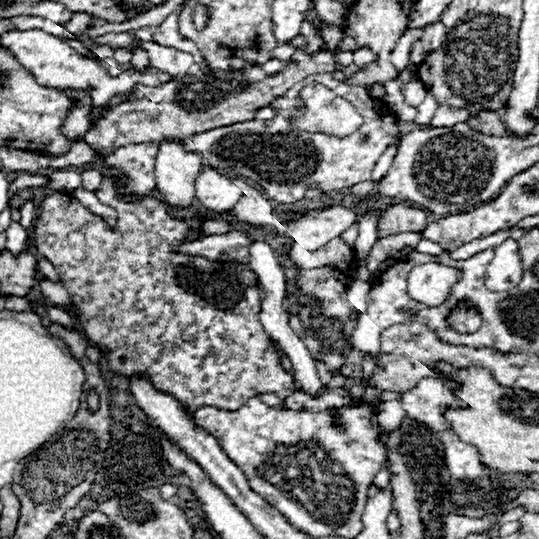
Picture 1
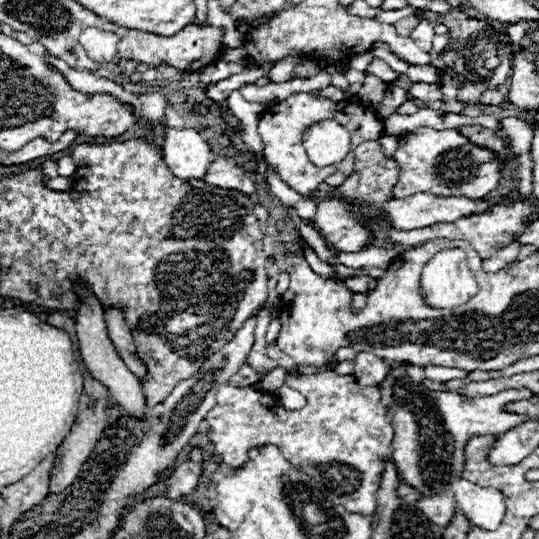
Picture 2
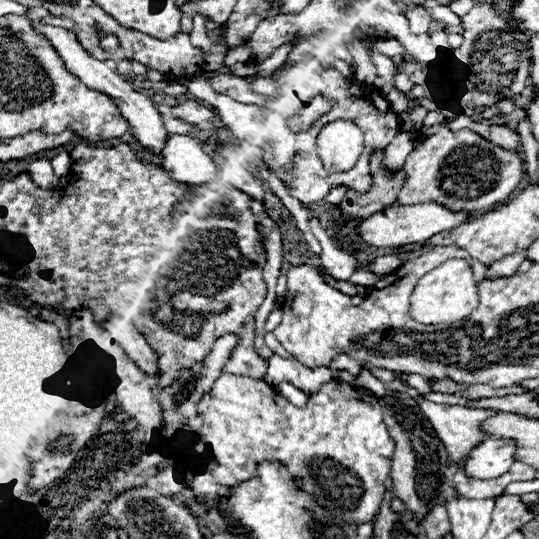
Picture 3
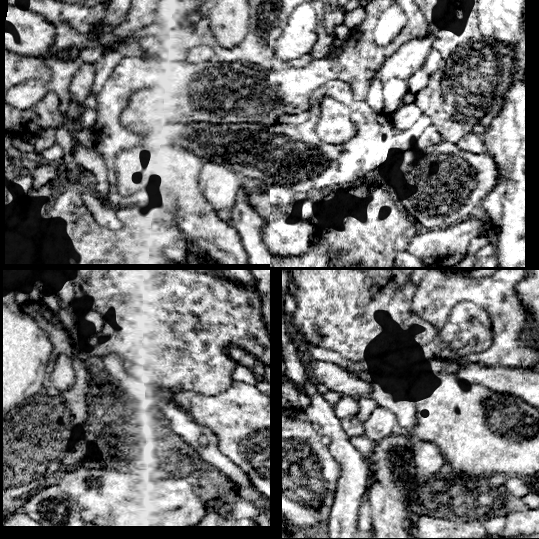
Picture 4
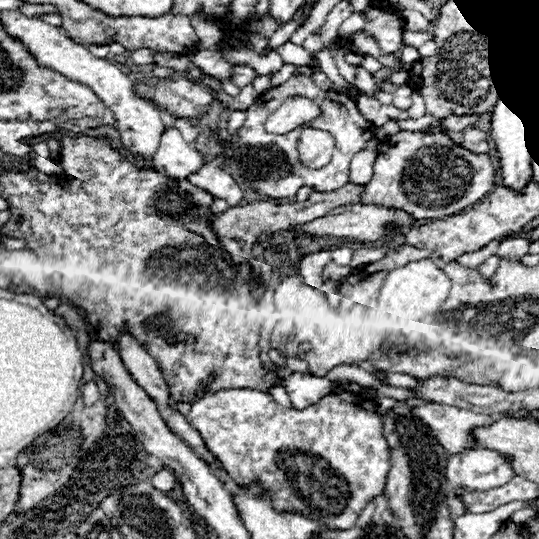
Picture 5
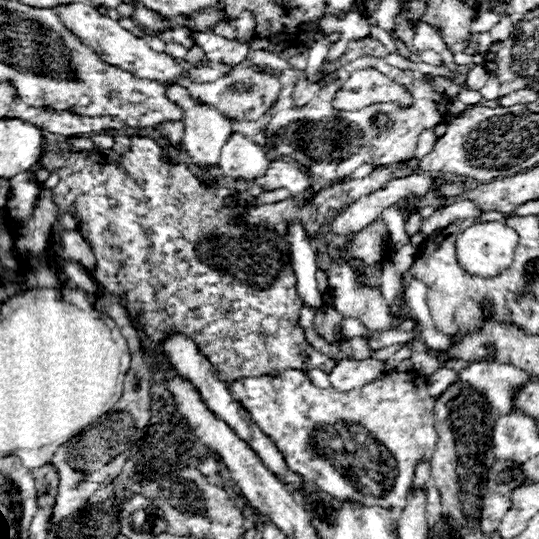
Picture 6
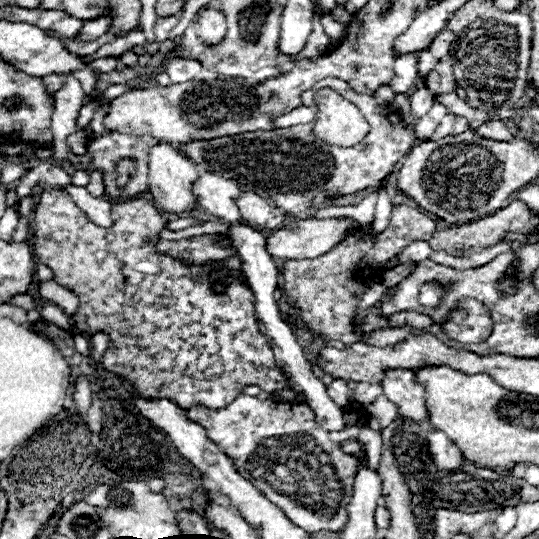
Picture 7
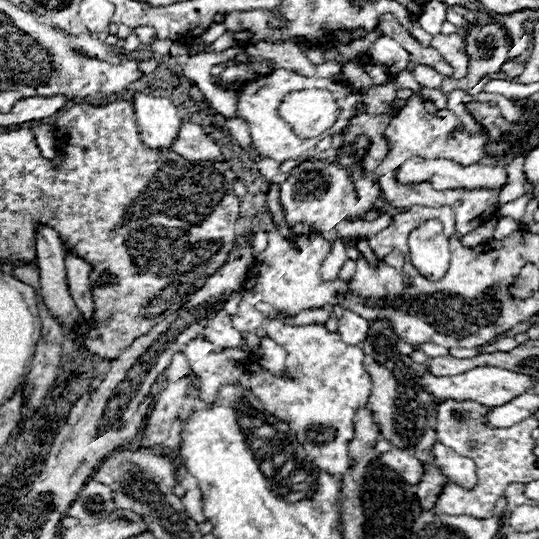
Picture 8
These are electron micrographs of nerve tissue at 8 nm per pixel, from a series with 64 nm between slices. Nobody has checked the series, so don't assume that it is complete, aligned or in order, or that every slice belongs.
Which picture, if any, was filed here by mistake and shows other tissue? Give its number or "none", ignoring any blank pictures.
none

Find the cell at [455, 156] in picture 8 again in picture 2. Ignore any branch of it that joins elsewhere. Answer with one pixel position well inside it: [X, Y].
[439, 161]

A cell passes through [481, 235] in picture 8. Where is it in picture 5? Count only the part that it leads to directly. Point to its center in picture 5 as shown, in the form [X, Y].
[473, 262]

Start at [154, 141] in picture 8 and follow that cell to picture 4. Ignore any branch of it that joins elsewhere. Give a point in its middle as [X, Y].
[220, 186]

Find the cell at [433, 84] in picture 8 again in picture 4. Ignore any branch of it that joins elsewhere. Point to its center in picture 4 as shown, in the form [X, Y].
[405, 118]

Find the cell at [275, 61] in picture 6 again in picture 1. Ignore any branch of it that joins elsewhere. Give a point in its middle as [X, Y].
[167, 34]

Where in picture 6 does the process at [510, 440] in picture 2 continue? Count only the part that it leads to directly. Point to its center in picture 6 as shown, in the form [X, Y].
[515, 438]

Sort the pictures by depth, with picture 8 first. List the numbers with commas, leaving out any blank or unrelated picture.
8, 2, 3, 5, 6, 1, 7, 4

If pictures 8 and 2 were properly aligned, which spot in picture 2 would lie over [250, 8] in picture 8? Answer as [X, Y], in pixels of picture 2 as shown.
[259, 34]

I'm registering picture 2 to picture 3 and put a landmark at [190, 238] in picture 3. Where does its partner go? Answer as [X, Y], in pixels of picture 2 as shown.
[190, 257]

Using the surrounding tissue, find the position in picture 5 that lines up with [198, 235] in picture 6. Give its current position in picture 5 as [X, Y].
[154, 250]

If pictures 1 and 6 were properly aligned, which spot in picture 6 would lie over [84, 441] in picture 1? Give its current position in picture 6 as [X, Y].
[123, 422]

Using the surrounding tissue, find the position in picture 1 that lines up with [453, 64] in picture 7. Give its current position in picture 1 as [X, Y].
[444, 57]

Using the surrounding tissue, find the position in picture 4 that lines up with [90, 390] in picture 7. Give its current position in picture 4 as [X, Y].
[75, 372]

